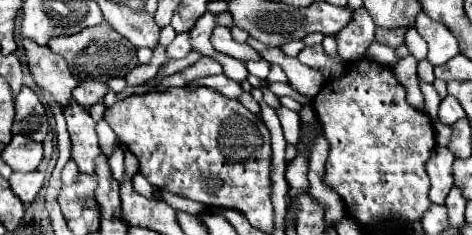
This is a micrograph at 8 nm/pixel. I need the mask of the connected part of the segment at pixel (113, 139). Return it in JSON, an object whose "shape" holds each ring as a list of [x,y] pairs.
{"shape":[[[101,119],[97,123],[97,133],[99,133],[99,143],[101,143],[101,151],[103,155],[109,159],[113,155],[113,151],[119,147],[119,141],[117,141],[117,135],[113,133],[113,129],[105,123],[105,119]]]}

